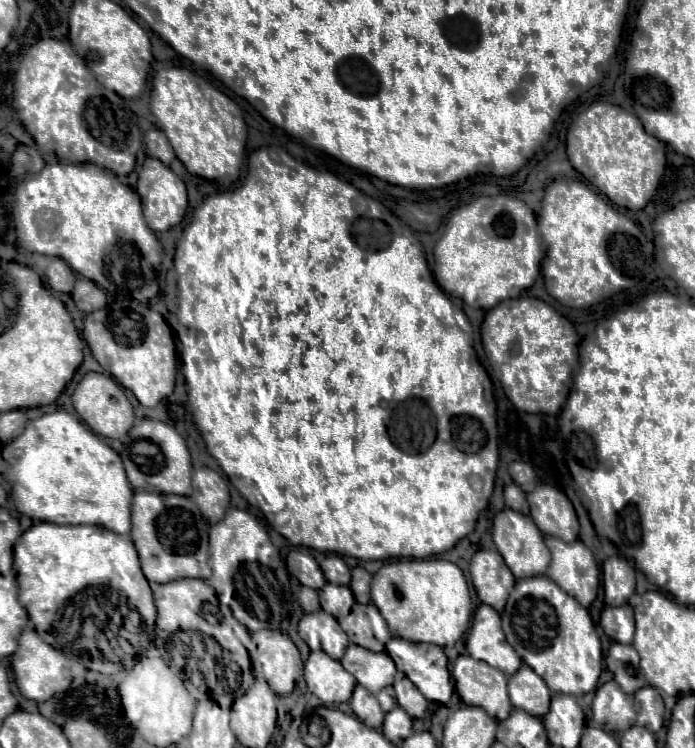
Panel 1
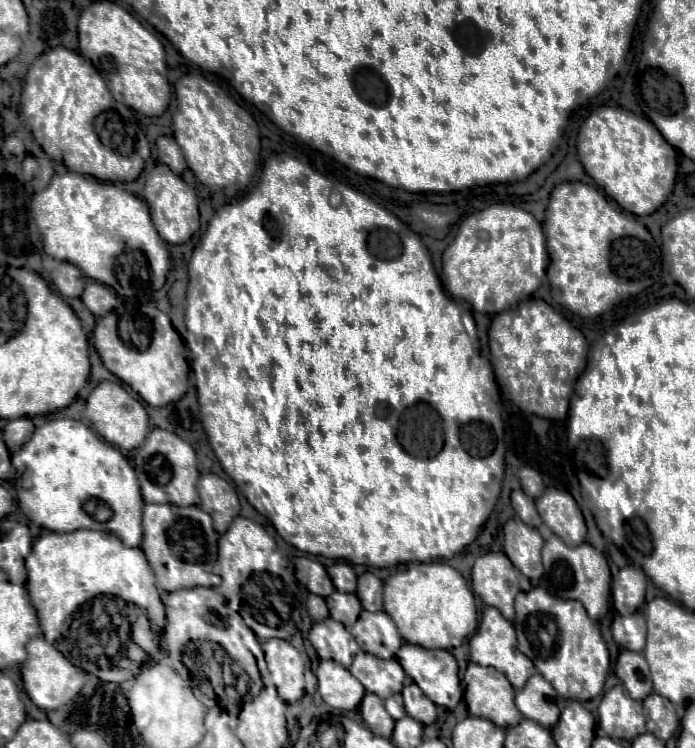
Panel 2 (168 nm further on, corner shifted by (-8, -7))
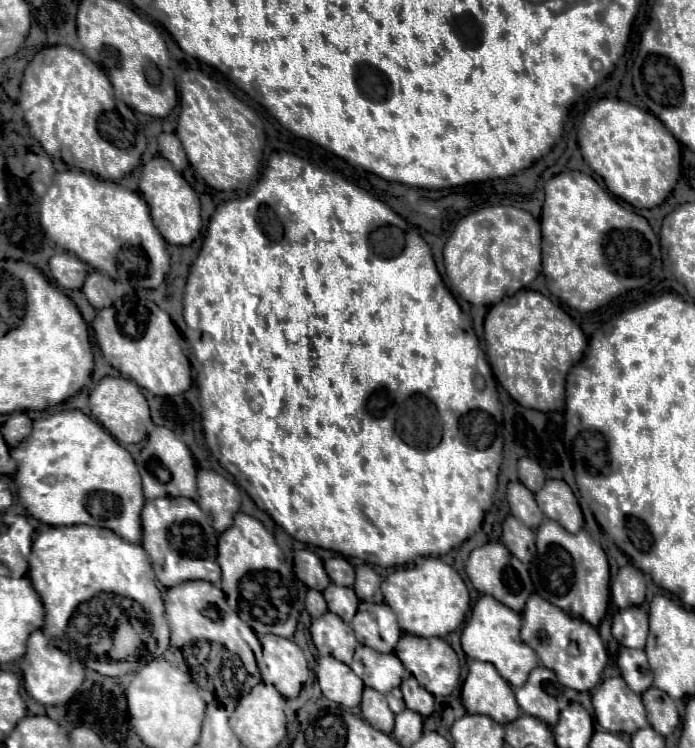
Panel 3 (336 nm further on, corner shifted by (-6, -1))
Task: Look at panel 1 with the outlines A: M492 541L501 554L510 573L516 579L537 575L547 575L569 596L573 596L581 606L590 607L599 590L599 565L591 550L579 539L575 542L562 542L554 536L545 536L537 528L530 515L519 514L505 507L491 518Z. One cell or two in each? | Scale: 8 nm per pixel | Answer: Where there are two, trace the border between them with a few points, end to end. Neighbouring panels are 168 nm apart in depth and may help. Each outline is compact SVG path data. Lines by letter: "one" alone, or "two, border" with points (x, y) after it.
A: two, border (545, 536), (543, 538), (544, 544), (551, 557), (546, 574)

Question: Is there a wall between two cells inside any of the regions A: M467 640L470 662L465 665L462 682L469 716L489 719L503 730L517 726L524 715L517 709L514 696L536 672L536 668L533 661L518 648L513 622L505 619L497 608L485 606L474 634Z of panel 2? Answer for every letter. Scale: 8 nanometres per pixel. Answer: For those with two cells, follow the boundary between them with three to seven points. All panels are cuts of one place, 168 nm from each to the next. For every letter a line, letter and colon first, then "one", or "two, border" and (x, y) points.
A: two, border (470, 661), (496, 668), (516, 690)

